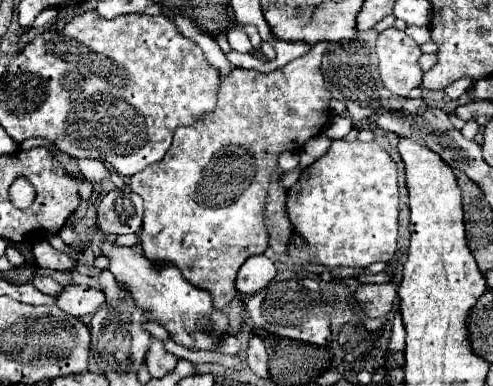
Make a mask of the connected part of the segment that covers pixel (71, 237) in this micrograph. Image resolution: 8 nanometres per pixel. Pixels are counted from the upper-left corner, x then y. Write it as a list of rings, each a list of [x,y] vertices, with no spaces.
[[[65,226],[61,232],[59,232],[59,236],[63,238],[63,242],[67,242],[69,246],[73,246],[75,250],[83,250],[83,246],[81,246],[81,242],[79,242],[79,238],[77,238],[77,234],[69,228],[69,226]]]

